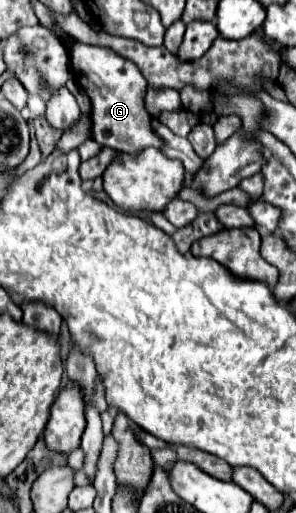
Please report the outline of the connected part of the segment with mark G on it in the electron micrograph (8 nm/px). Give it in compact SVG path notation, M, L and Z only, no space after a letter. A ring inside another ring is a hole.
M50 28L50 32L68 46L74 80L92 100L92 138L100 146L108 146L128 154L136 154L148 146L160 148L162 140L154 134L154 130L150 130L152 118L150 114L146 114L144 108L144 94L148 82L142 78L142 74L138 74L136 66L132 62L126 62L126 58L114 54L110 48L78 42L62 30Z

